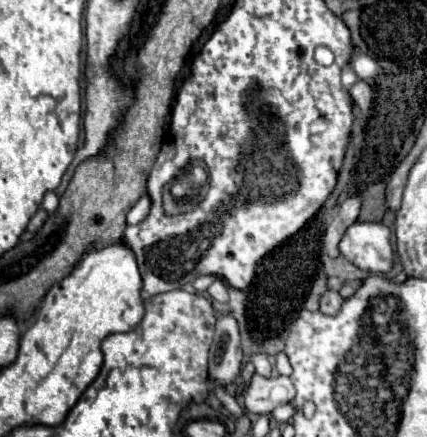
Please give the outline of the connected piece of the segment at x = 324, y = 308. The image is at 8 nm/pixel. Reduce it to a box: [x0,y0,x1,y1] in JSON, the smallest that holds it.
[320,290,344,316]

